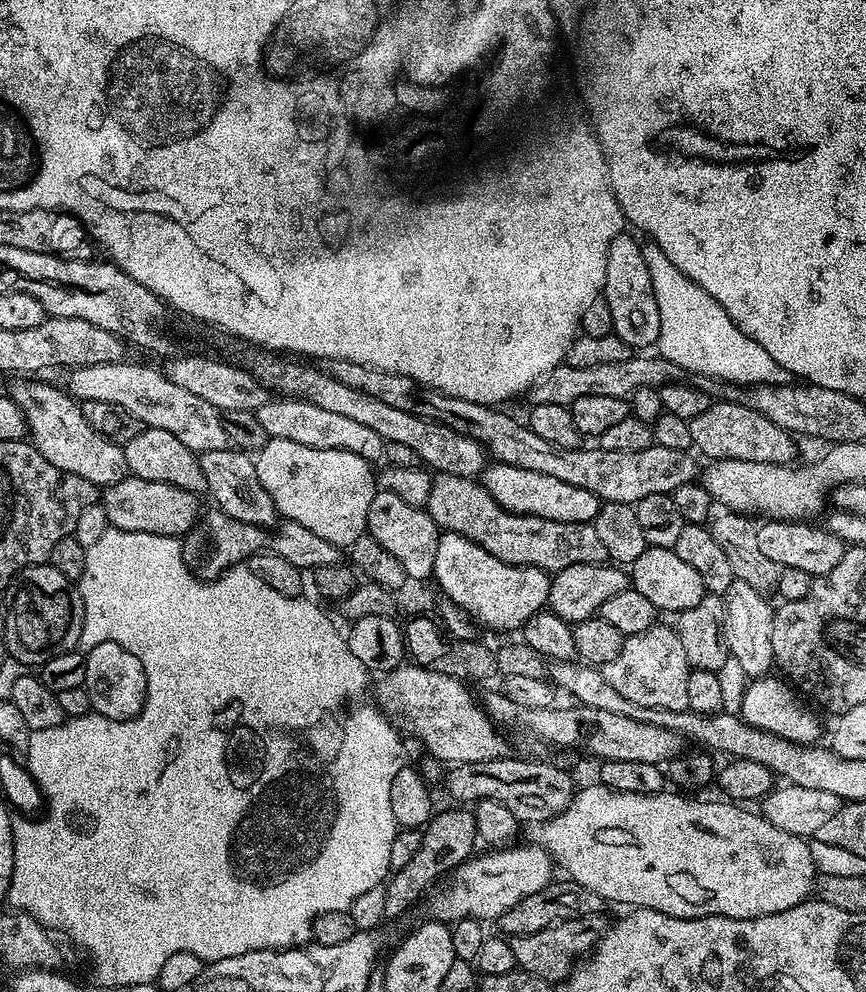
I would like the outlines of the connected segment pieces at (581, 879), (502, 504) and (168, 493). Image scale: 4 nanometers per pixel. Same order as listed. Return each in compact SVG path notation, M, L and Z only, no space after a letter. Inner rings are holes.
M593 782L589 788L584 788L581 792L579 789L573 795L570 806L566 806L566 810L562 810L562 814L558 814L539 825L540 840L538 839L538 844L539 847L547 850L548 855L552 857L553 865L559 871L561 868L564 871L561 873L567 879L573 880L575 884L594 894L598 894L609 905L628 904L627 906L632 908L649 908L683 920L706 918L707 916L725 916L739 920L769 916L770 914L778 914L782 910L790 910L813 895L818 873L814 858L810 854L810 843L807 839L780 830L770 821L765 820L759 811L747 812L744 809L747 807L741 806L739 803L723 802L724 804L719 804L716 800L691 800L688 796L691 795L677 794L672 790L655 792L654 794L622 794L610 790L604 784Z
M499 462L489 463L485 467L482 483L490 498L494 498L500 508L516 516L537 516L558 522L590 524L595 521L602 503L594 494L590 494L590 490L582 490L582 486L550 478L550 474L534 474L534 470L522 470L518 466Z
M131 474L116 484L107 485L102 492L102 503L111 527L177 538L187 536L200 519L200 500L201 497L190 490L170 486L166 482L150 482Z

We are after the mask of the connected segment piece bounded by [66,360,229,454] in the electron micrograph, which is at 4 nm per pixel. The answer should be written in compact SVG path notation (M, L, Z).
M119 360L113 364L99 364L98 366L82 366L71 369L67 373L68 384L66 388L77 401L83 402L114 402L114 406L122 406L122 410L130 410L134 418L138 418L141 425L146 428L157 428L158 430L170 430L178 442L184 443L191 452L202 453L206 450L222 450L229 447L226 426L223 415L210 402L203 398L197 398L195 394L190 394L190 390L182 390L182 386L170 382L166 374L159 367L151 368L148 364L128 364L124 360Z

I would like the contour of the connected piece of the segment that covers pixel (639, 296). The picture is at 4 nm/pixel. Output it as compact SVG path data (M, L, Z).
M622 234L610 242L602 298L610 306L610 315L614 318L614 335L622 338L622 342L626 342L633 350L648 350L655 345L660 333L658 302L654 298L650 270L646 270L646 258L642 258L641 241L628 235Z

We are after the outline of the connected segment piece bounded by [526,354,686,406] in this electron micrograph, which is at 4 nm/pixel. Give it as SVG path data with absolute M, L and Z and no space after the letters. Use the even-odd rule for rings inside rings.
M633 354L626 362L609 362L606 366L570 366L565 362L547 372L539 384L532 385L526 396L532 404L554 402L571 406L578 402L578 398L590 398L590 394L602 394L605 398L628 398L642 386L661 389L666 384L683 381L685 376L683 369L659 354Z

